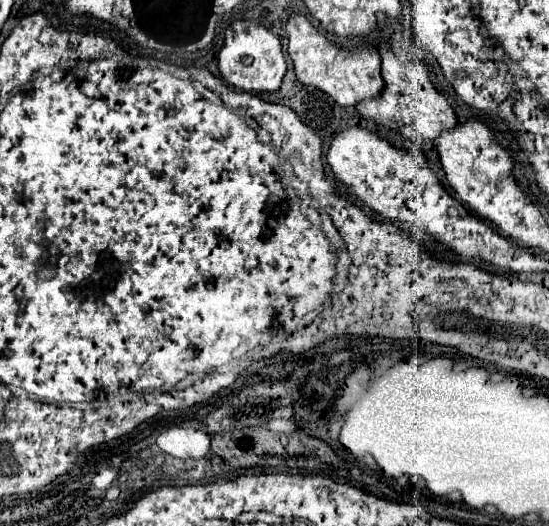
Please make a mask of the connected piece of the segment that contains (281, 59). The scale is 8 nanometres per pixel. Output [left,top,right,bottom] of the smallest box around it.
[219,21,285,91]

